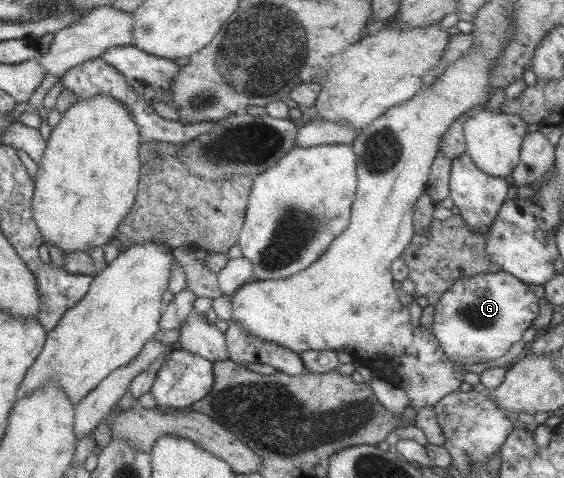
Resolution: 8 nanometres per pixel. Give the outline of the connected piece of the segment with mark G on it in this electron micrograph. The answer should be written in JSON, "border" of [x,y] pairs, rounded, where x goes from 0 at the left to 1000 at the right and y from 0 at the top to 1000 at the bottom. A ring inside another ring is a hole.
{"border":[[[887,565],[878,571],[819,579],[805,588],[780,617],[770,644],[762,695],[782,736],[798,755],[817,764],[839,764],[885,751],[908,720],[922,711],[924,701],[941,684],[943,669],[956,653],[954,621],[940,609],[936,594]]]}

